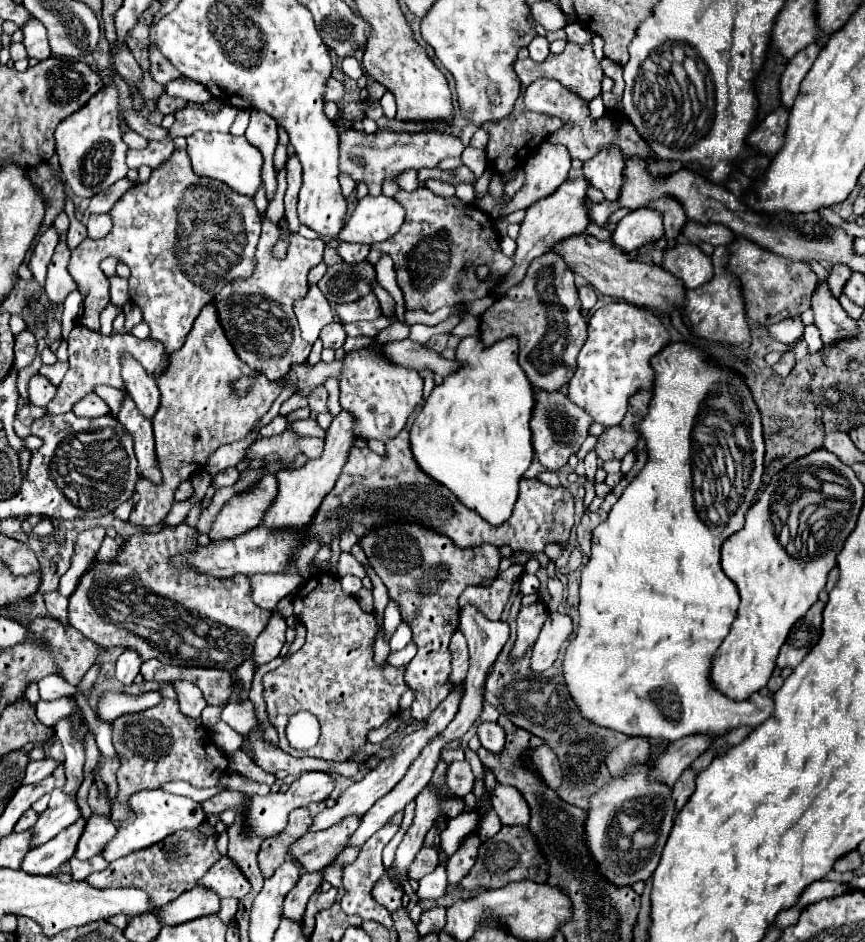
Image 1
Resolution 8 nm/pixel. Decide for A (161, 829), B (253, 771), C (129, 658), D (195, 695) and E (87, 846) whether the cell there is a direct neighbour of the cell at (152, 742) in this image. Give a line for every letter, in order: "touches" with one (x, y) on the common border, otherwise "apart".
A: touches (133, 794)
B: touches (227, 763)
C: apart
D: touches (184, 713)
E: touches (113, 820)

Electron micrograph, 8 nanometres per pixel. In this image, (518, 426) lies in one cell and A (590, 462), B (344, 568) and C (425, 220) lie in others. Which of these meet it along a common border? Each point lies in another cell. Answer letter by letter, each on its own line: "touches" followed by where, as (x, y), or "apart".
A: apart
B: apart
C: apart

